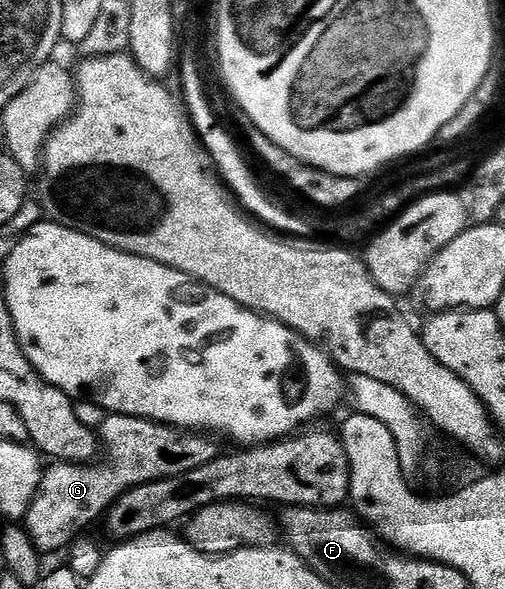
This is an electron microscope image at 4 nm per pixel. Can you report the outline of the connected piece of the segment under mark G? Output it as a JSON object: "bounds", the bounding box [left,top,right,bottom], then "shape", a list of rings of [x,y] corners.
{"bounds":[26,414,222,554],"shape":[[[109,414],[106,418],[106,422],[102,422],[102,426],[98,430],[99,439],[102,441],[102,458],[97,459],[90,464],[66,464],[63,462],[52,462],[43,469],[40,477],[40,488],[36,492],[36,497],[32,500],[32,509],[26,517],[26,527],[30,535],[32,535],[33,541],[41,553],[48,554],[51,548],[64,548],[67,549],[69,545],[73,543],[92,523],[99,521],[101,517],[107,513],[108,509],[112,507],[112,503],[122,495],[123,492],[128,492],[132,488],[137,488],[140,484],[146,482],[154,482],[155,480],[161,480],[162,478],[174,478],[178,474],[187,474],[189,470],[198,470],[198,466],[206,466],[206,462],[214,462],[214,458],[221,455],[222,448],[219,448],[215,444],[217,441],[213,439],[211,435],[205,434],[199,430],[189,430],[187,428],[174,428],[171,424],[159,424],[153,420],[143,420],[137,416],[117,416],[115,414]]]}

